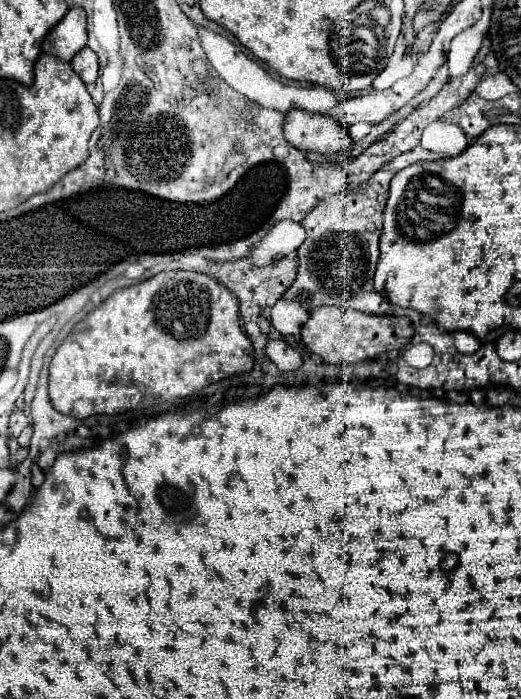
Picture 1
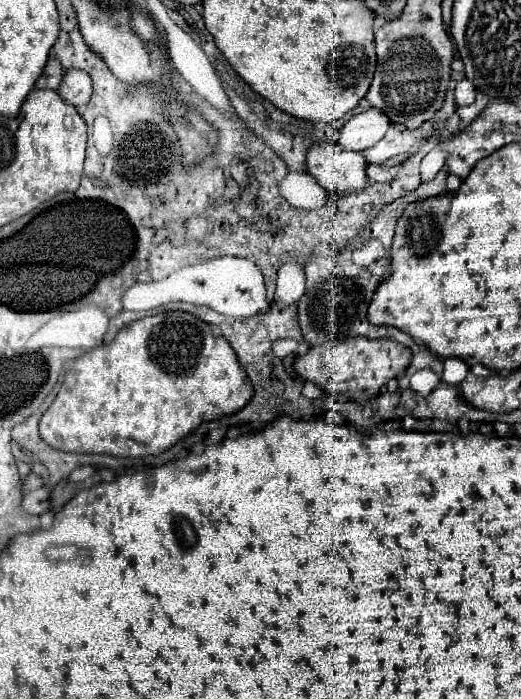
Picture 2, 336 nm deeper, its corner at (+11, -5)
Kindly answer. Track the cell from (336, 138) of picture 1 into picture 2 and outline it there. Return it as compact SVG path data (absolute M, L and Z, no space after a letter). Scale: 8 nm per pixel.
M312 143L306 169L326 189L334 193L352 193L366 187L366 159L362 153L348 151L340 143Z

